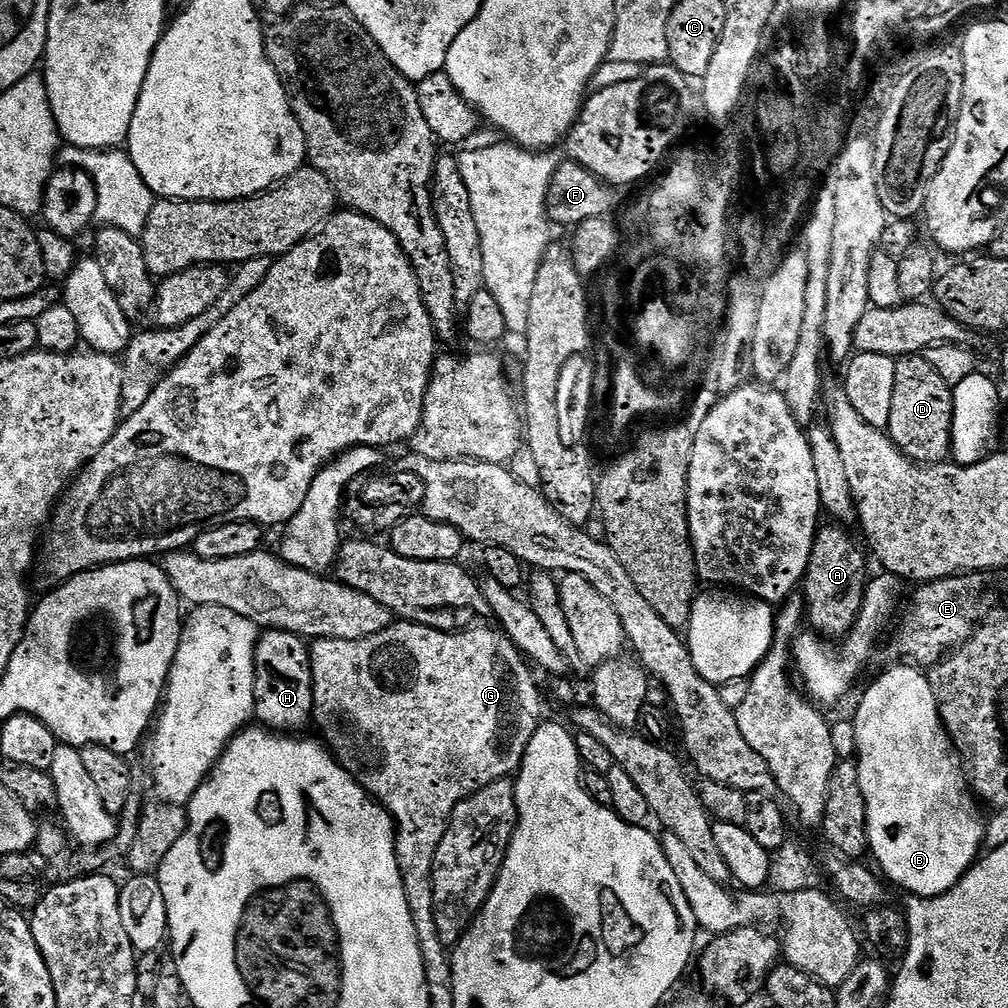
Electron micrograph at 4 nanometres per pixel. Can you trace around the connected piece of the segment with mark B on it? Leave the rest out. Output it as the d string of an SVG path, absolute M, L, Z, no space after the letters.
M896 664L889 668L892 669L882 673L865 690L854 716L854 760L866 802L868 846L871 855L876 855L880 863L879 871L889 881L892 879L912 896L941 896L967 874L981 855L986 824L982 816L980 820L981 805L970 791L956 748L944 723L940 721L940 711L927 675L921 669L910 668L907 664Z

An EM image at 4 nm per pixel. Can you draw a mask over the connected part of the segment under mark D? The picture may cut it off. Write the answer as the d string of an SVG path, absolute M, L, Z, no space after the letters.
M923 355L906 356L896 360L894 402L890 402L889 438L903 456L917 464L938 464L949 459L952 450L953 389L926 362Z

